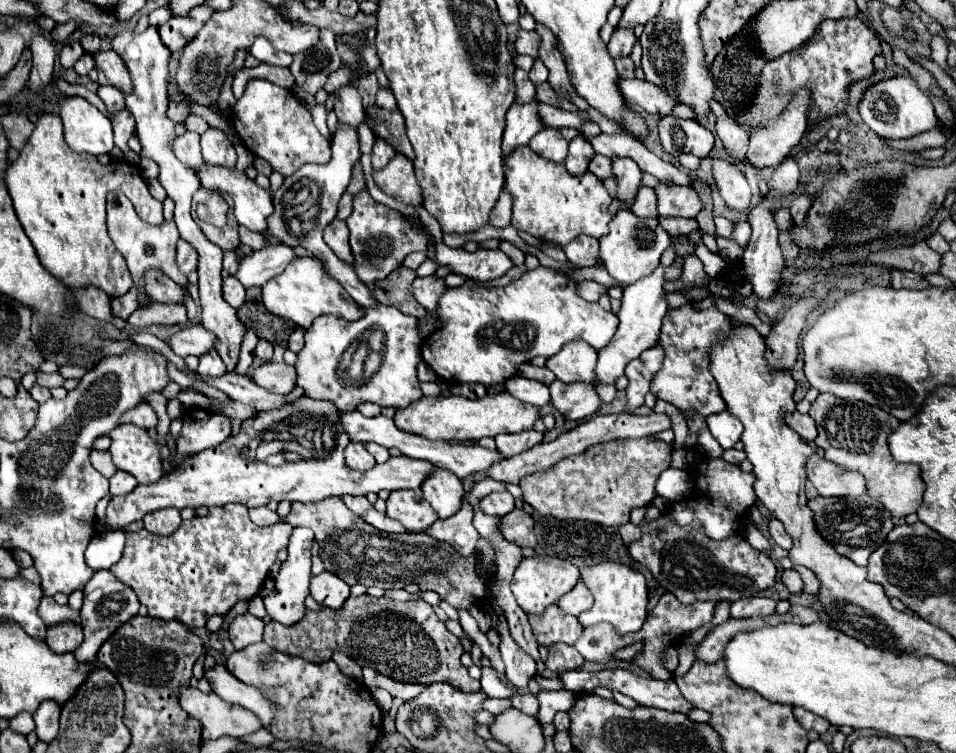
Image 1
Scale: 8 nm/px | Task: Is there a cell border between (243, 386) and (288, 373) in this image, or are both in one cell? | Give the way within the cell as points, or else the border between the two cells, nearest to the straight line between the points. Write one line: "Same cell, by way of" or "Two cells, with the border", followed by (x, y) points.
Two cells, with the border (250, 378), (252, 379), (252, 382), (255, 382), (258, 386), (265, 388), (268, 392), (287, 395)

